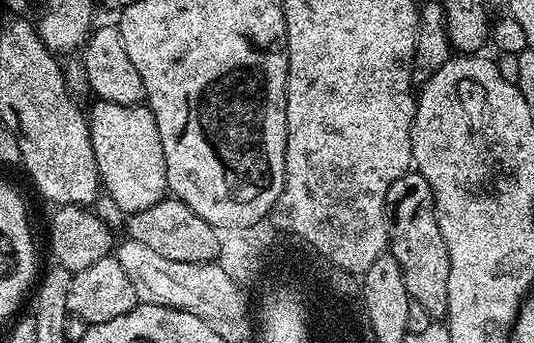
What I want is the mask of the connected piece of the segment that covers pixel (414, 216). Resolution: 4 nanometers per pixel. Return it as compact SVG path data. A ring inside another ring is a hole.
M414 169L393 181L387 194L387 210L389 253L397 265L401 265L407 296L412 303L424 307L431 314L432 320L442 320L449 305L449 253L437 225L435 198L429 181L425 181L425 177Z

